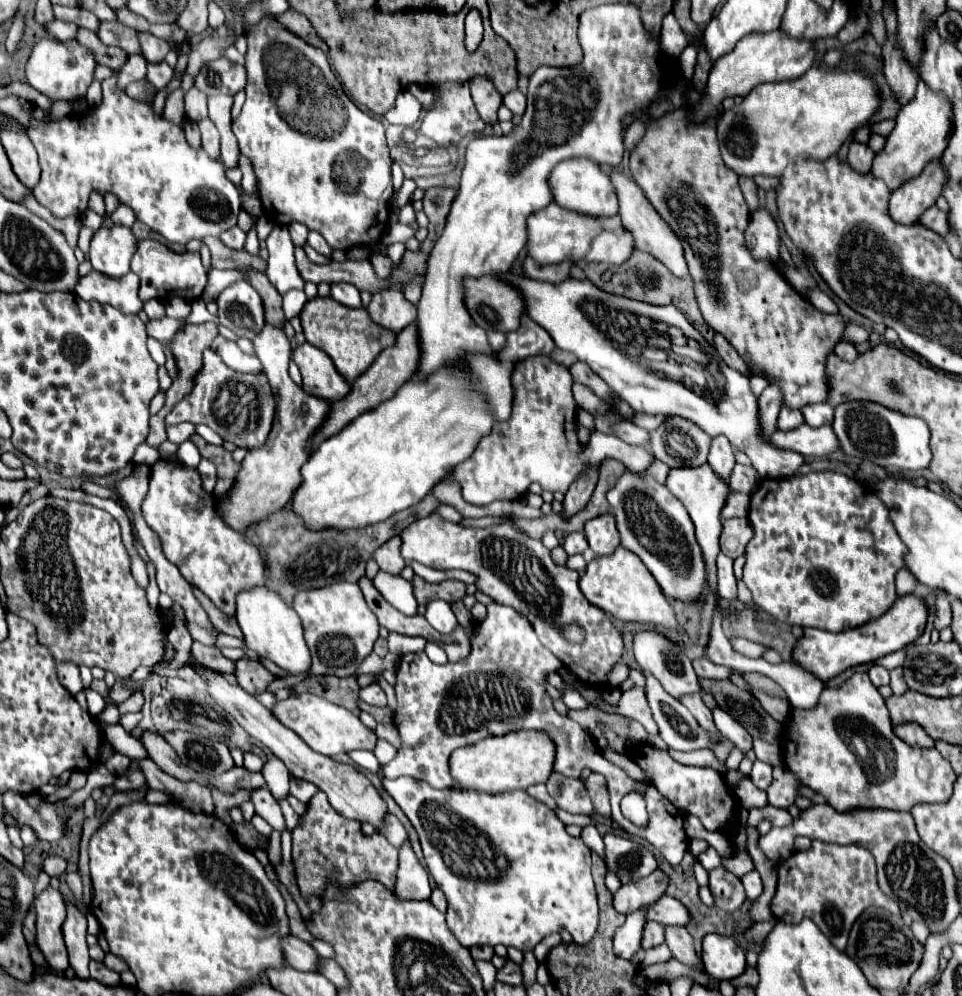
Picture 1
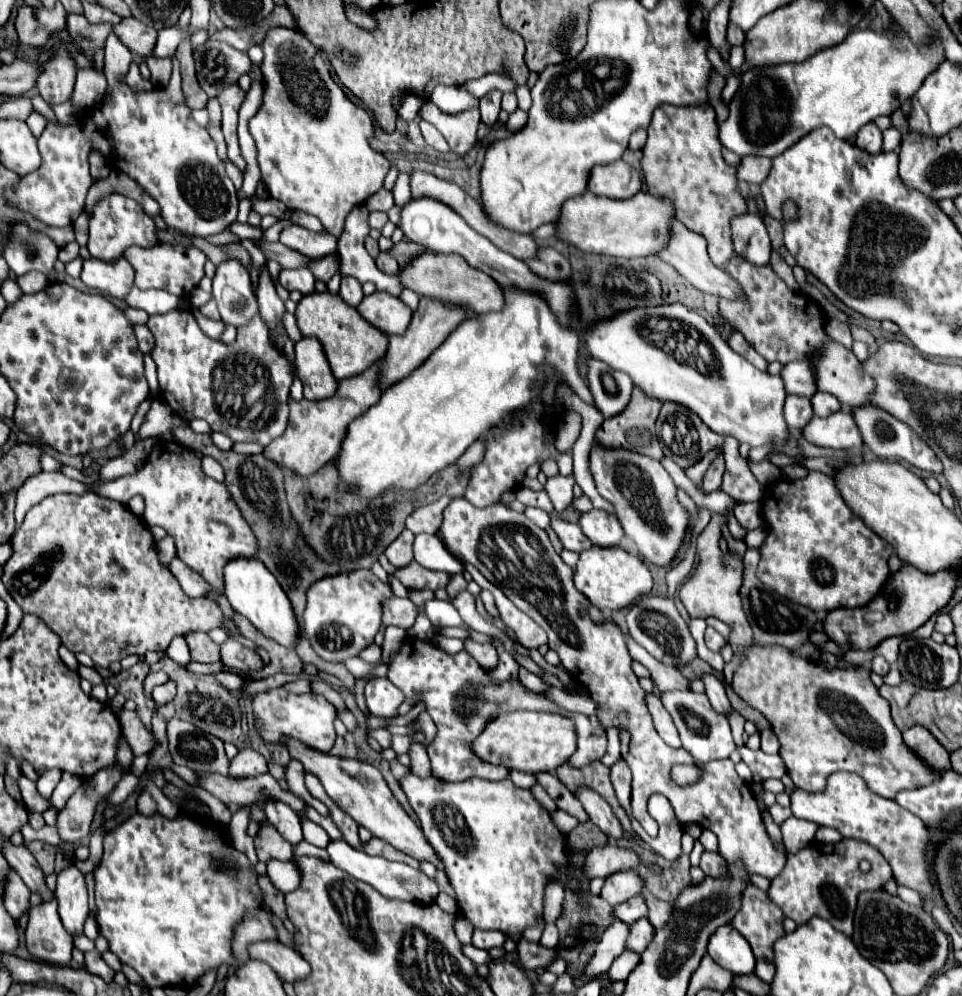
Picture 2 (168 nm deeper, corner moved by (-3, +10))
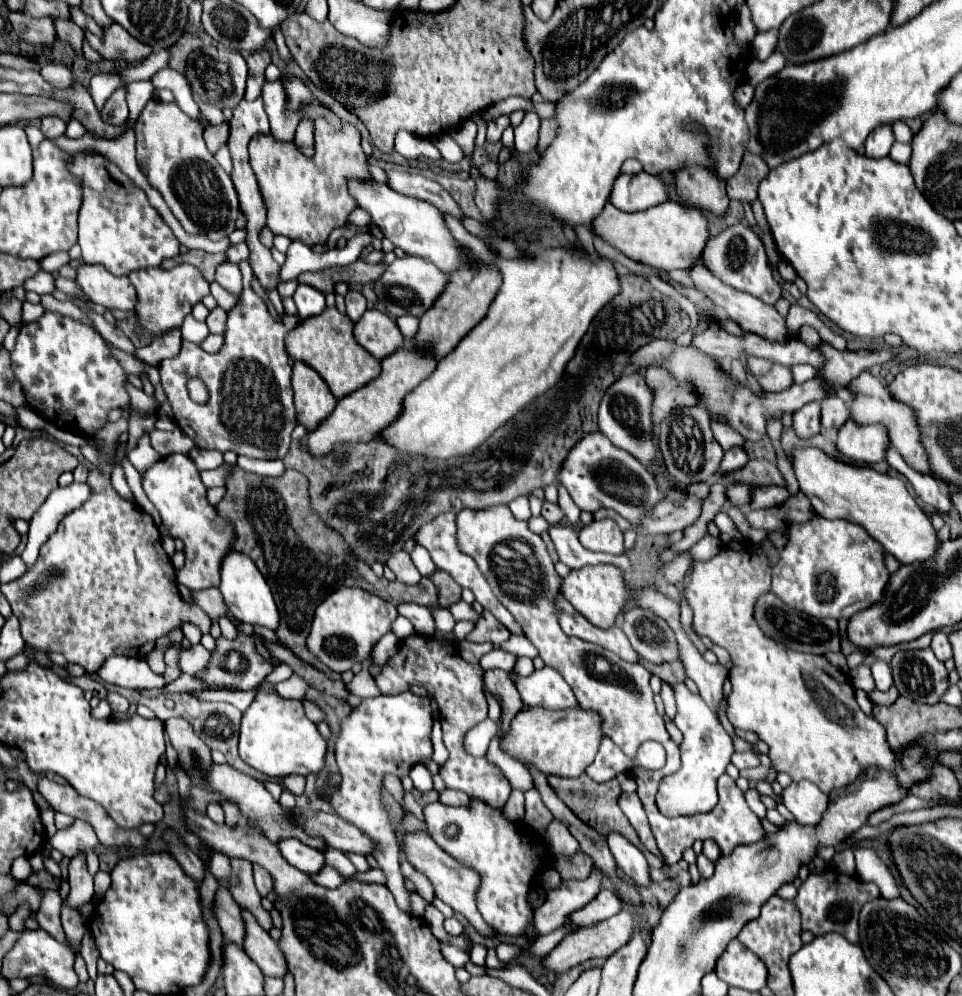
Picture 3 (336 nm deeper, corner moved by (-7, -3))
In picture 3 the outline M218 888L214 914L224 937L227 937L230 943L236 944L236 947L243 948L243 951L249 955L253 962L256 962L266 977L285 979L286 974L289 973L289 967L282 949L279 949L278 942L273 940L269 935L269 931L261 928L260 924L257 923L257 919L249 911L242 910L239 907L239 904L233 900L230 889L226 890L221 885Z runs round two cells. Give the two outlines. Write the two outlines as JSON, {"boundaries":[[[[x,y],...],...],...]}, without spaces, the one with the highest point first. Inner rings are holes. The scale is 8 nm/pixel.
{"boundaries":[[[[219,885],[214,904],[214,914],[219,922],[222,934],[236,947],[243,948],[246,943],[246,919],[242,908],[233,900],[230,889]]],[[[242,910],[242,916],[246,919],[246,943],[243,951],[249,958],[256,962],[266,977],[285,979],[289,973],[287,959],[279,944],[257,923],[249,911]]]]}

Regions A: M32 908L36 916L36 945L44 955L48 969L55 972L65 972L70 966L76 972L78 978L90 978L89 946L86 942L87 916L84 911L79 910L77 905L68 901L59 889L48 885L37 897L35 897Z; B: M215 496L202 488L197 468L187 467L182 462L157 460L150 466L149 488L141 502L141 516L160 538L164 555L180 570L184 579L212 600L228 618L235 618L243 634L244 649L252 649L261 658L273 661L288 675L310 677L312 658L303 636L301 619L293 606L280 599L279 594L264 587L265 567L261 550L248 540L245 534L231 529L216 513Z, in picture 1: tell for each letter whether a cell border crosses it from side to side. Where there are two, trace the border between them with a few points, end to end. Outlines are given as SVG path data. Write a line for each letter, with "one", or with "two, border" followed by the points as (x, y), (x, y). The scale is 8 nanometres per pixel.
A: two, border (68, 901), (66, 903), (66, 916), (62, 922), (61, 930), (69, 965)
B: two, border (262, 586), (247, 588), (235, 598), (235, 617)

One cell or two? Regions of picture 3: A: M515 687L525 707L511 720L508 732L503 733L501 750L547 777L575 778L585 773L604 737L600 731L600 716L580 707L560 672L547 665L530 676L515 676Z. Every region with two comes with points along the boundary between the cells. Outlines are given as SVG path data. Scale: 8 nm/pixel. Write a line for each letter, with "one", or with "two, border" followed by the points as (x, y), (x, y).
A: two, border (525, 706), (541, 706), (550, 709), (579, 707)

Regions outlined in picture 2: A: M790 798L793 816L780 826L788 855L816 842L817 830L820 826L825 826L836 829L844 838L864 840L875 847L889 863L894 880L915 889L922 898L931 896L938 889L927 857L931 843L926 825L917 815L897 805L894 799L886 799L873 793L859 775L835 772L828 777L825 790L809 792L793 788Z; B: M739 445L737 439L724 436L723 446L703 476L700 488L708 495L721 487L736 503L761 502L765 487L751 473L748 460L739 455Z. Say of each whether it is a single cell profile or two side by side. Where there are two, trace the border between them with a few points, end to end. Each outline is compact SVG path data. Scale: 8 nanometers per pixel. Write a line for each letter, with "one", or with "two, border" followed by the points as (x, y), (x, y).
A: two, border (793, 816), (815, 822), (819, 826)
B: two, border (720, 451), (724, 458), (725, 466), (720, 486)

